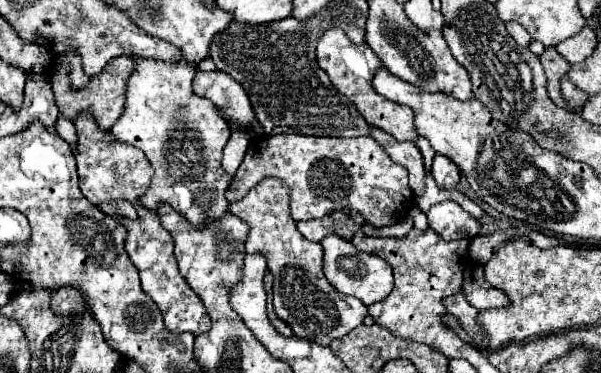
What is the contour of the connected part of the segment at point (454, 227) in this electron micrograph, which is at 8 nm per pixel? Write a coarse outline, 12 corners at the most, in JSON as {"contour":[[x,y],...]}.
{"contour":[[456,201],[426,213],[428,225],[446,241],[472,239],[482,223]]}

